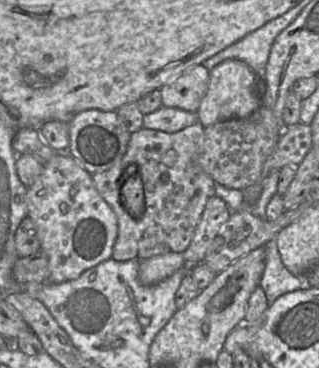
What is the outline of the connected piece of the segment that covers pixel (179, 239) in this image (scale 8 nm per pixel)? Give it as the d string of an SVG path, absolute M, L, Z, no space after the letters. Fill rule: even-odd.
M199 121L175 133L142 127L130 135L127 150L118 164L92 175L96 190L117 217L118 233L111 256L114 260L141 260L171 252L183 253L188 248L207 201L216 195L215 181L199 164L204 131L205 127ZM130 164L137 165L137 173L142 179L144 188L145 210L137 219L131 217L122 204L123 172Z

